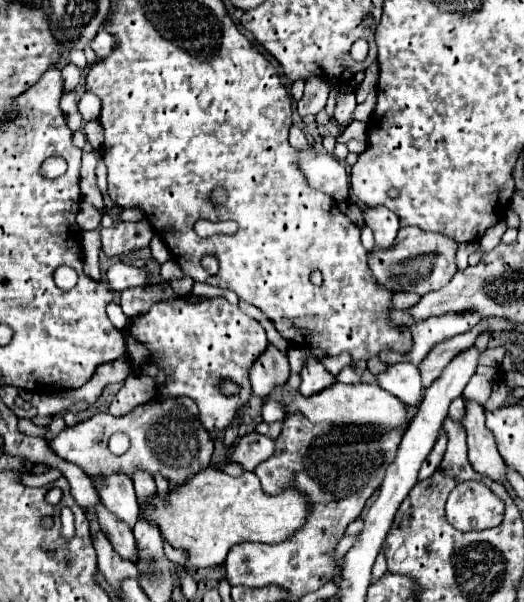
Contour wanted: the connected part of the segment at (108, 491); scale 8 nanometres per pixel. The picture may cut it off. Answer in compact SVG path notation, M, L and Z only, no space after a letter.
M110 476L106 478L106 482L94 482L102 504L124 524L128 524L130 528L134 528L138 516L140 516L140 508L136 502L136 494L134 494L134 486L132 480L128 476Z

